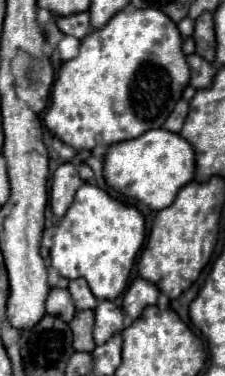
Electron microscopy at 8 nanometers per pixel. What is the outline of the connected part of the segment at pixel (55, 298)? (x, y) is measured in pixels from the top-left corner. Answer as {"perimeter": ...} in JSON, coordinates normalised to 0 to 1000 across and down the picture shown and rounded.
{"perimeter":[[[227,766],[218,787],[209,787],[209,835],[253,840],[289,856],[316,856],[333,830],[342,824],[333,824],[333,809],[324,809],[324,793],[307,787],[307,771]]]}

